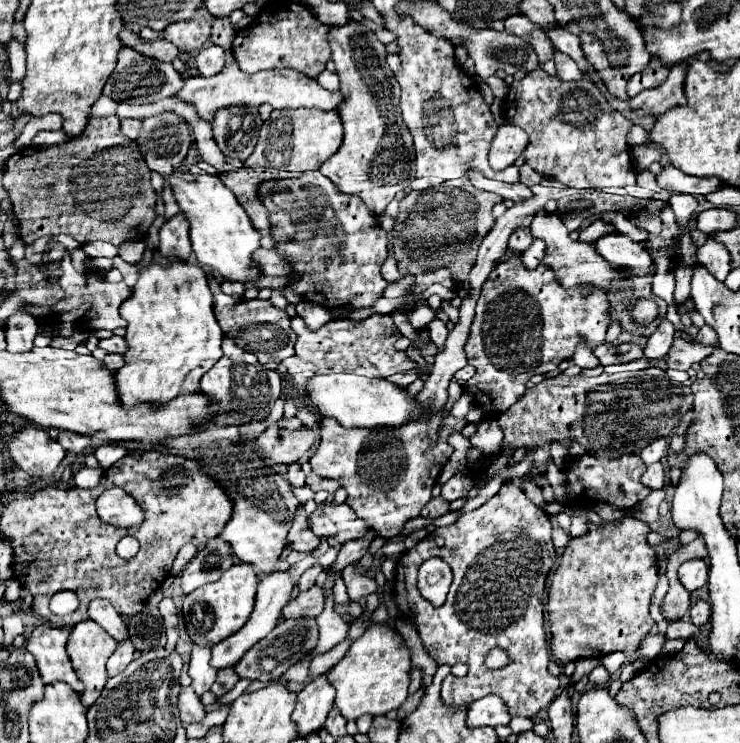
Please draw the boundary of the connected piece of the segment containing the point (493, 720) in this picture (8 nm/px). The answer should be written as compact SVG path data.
M495 695L479 699L467 709L467 727L497 727L507 725L509 721L507 707L503 707L501 699L495 699Z

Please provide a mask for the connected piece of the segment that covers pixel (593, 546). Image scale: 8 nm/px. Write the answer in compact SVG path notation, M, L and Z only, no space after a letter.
M623 517L621 521L613 523L587 523L587 529L587 535L571 539L565 547L549 587L547 613L551 629L551 653L559 663L569 663L585 657L603 657L613 651L623 651L629 659L633 659L641 639L655 625L649 615L649 603L657 585L659 571L657 553L645 541L649 525L633 517Z

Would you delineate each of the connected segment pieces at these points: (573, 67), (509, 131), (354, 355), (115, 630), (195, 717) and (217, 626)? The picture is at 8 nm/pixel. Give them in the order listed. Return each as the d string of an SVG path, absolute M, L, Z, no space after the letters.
M559 51L555 53L555 65L557 65L557 77L561 81L581 81L585 77L573 59Z
M505 123L497 129L495 139L491 141L489 151L489 165L493 171L501 171L515 163L515 159L525 151L529 145L527 133L521 127Z
M371 315L365 321L351 321L351 319L339 319L329 321L319 331L311 331L301 317L291 319L291 329L297 333L295 343L295 355L285 359L283 365L297 389L303 391L307 385L307 379L315 373L323 371L351 371L355 375L365 377L387 377L393 373L405 373L405 371L419 371L419 363L411 361L407 353L395 349L395 341L401 337L395 323L389 315Z
M93 599L89 603L89 617L95 623L99 623L117 643L129 637L127 623L123 621L123 617L113 609L113 605L107 599Z
M191 686L181 688L177 706L179 718L185 725L203 721L203 717L205 717L204 706Z
M233 565L227 569L219 581L203 585L195 589L193 593L185 595L183 599L183 619L187 635L195 645L201 647L213 647L219 641L227 639L229 635L237 633L249 619L253 605L255 605L255 593L259 585L259 575L251 565Z

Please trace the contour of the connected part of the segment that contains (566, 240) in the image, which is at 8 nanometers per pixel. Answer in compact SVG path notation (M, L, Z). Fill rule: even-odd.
M539 211L539 215L533 219L531 223L531 233L533 237L539 237L545 241L545 257L543 257L543 265L547 265L549 269L553 269L555 279L563 285L563 287L575 287L575 285L583 285L583 283L591 283L603 289L629 289L629 277L623 277L623 271L613 269L611 263L607 263L605 259L599 259L599 255L595 255L595 249L589 243L581 243L581 241L573 241L569 237L567 227L563 225L563 221L559 219L559 215L555 213L545 213Z

